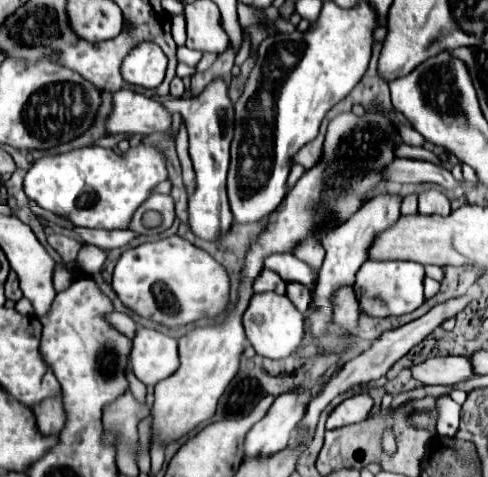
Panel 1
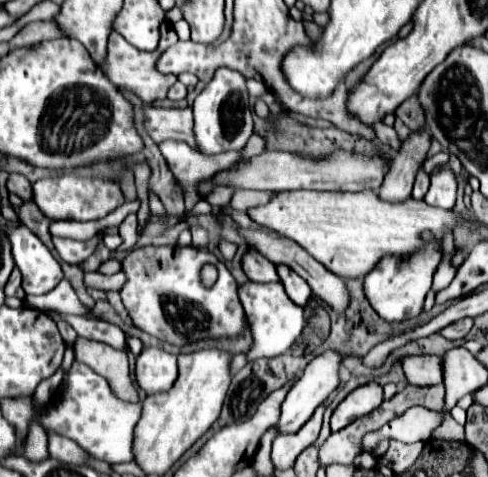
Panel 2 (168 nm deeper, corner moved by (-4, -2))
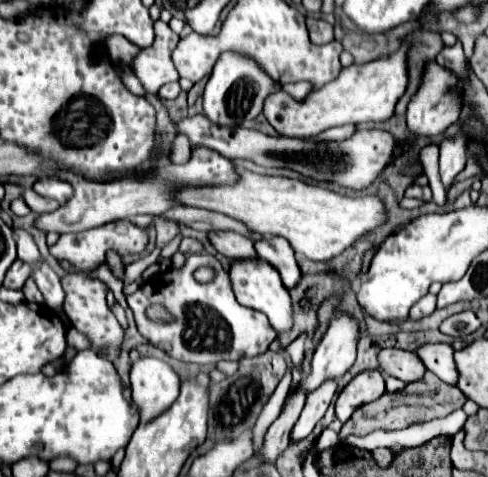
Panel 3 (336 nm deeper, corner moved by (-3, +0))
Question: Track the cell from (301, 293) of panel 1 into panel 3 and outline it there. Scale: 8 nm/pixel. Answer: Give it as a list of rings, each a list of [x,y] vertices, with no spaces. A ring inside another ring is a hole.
[[[270,236],[270,238],[256,240],[254,248],[256,248],[256,252],[262,260],[270,262],[280,272],[280,278],[282,278],[286,288],[296,286],[302,272],[298,268],[296,256],[294,256],[292,246],[288,244],[288,240],[280,238],[280,236]]]

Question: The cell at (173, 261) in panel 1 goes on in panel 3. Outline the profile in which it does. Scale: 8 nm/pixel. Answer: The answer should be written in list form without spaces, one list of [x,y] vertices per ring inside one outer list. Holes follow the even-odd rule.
[[[190,254],[182,270],[172,270],[172,280],[148,280],[128,296],[128,304],[134,312],[140,334],[150,344],[164,350],[168,356],[190,364],[206,366],[218,364],[220,360],[256,358],[264,354],[278,336],[262,312],[238,304],[226,270],[210,254]],[[200,266],[210,266],[214,270],[214,278],[206,284],[194,278],[194,270]],[[156,302],[172,312],[174,322],[158,324],[148,320],[146,308]]]

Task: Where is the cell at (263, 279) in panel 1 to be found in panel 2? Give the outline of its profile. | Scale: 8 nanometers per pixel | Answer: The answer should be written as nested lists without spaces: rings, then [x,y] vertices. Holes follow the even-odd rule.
[[[247,250],[247,254],[243,256],[243,270],[251,282],[257,282],[257,284],[279,282],[275,264],[269,262],[263,254],[257,254],[257,250]]]

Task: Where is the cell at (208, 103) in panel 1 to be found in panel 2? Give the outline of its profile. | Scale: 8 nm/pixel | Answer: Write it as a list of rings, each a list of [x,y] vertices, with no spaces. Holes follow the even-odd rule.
[[[219,68],[213,80],[205,86],[205,90],[193,102],[193,116],[195,116],[195,144],[197,150],[203,154],[221,154],[229,150],[241,150],[249,136],[253,134],[253,120],[251,120],[251,106],[249,94],[245,88],[245,76],[231,68]]]

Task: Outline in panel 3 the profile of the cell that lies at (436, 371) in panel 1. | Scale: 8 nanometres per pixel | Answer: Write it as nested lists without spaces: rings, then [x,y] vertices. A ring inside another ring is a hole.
[[[382,348],[378,352],[378,362],[380,362],[382,372],[406,384],[420,380],[420,376],[424,376],[426,372],[424,364],[420,362],[420,358],[414,352],[406,352],[398,348]]]

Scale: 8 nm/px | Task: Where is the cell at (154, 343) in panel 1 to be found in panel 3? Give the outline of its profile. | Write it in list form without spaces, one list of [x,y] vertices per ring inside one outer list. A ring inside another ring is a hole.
[[[140,358],[130,370],[132,400],[138,406],[140,424],[148,424],[160,416],[178,398],[180,380],[176,372],[162,360]]]

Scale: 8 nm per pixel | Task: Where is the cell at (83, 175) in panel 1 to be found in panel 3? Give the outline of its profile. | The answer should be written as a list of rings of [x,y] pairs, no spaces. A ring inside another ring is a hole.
[[[40,178],[34,182],[32,188],[40,196],[60,200],[60,204],[66,204],[68,198],[72,196],[72,186],[60,178]]]

